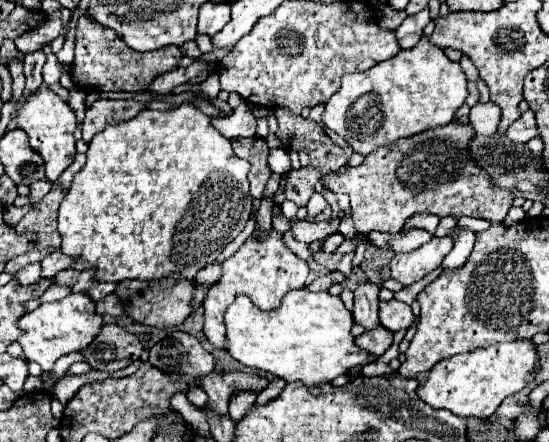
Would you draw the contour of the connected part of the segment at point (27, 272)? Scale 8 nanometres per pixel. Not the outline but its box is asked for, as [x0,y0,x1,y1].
[16,264,40,286]

